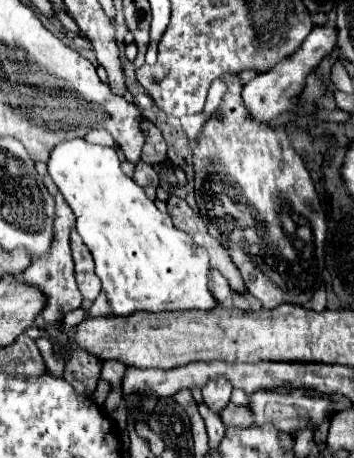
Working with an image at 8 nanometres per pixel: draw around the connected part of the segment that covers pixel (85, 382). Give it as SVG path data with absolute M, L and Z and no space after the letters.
M72 349L72 359L66 365L64 379L82 397L90 397L100 379L100 359L88 355L84 349Z

